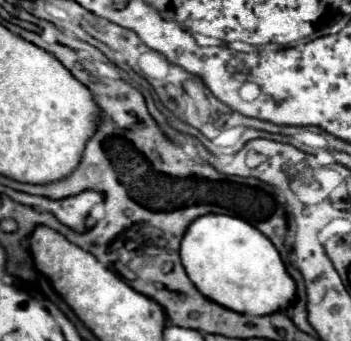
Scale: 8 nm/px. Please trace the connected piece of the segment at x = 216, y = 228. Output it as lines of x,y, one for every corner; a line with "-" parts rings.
203,215
195,219
183,241
181,241
181,261
183,267
193,281
193,285
211,301
217,305
223,305
225,309
231,309
235,313
247,313
247,315
267,315
275,311
283,311
293,305
297,299
297,285
293,277
287,273
287,267
275,249
275,245
253,225
239,217
229,217
229,215

